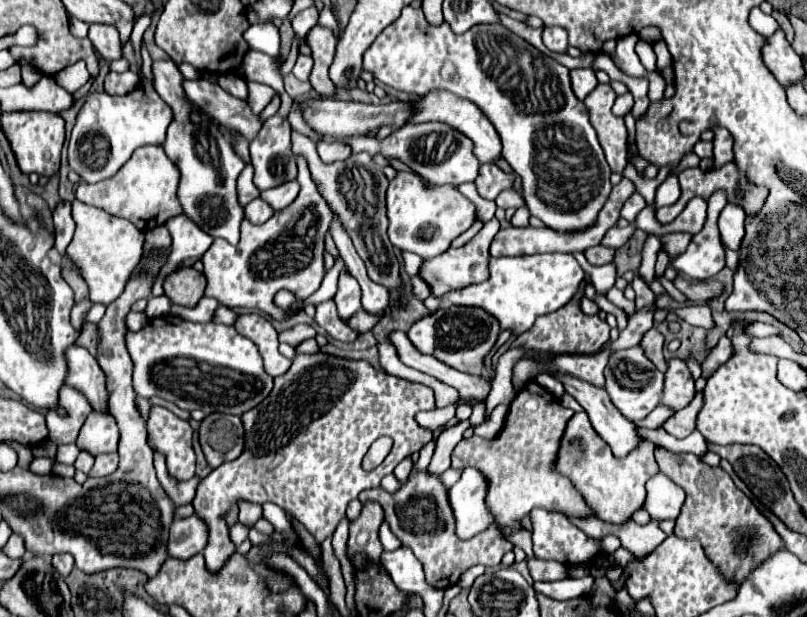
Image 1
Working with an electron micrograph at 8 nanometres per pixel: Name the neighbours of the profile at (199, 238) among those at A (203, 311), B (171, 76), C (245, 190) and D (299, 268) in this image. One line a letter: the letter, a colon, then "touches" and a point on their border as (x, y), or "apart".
A: apart
B: touches (198, 226)
C: apart
D: touches (209, 247)

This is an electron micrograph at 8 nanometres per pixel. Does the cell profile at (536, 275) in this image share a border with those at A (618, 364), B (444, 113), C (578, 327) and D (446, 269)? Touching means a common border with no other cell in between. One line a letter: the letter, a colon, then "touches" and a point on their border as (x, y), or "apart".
A: apart
B: apart
C: touches (550, 312)
D: touches (472, 283)

